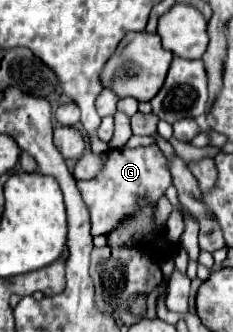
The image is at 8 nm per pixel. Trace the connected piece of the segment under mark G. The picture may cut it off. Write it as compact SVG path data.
M156 145L136 149L111 149L102 155L102 159L104 169L94 179L76 182L90 211L92 235L108 235L120 221L124 221L126 215L132 215L138 195L146 195L150 201L156 203L172 185L166 157Z

